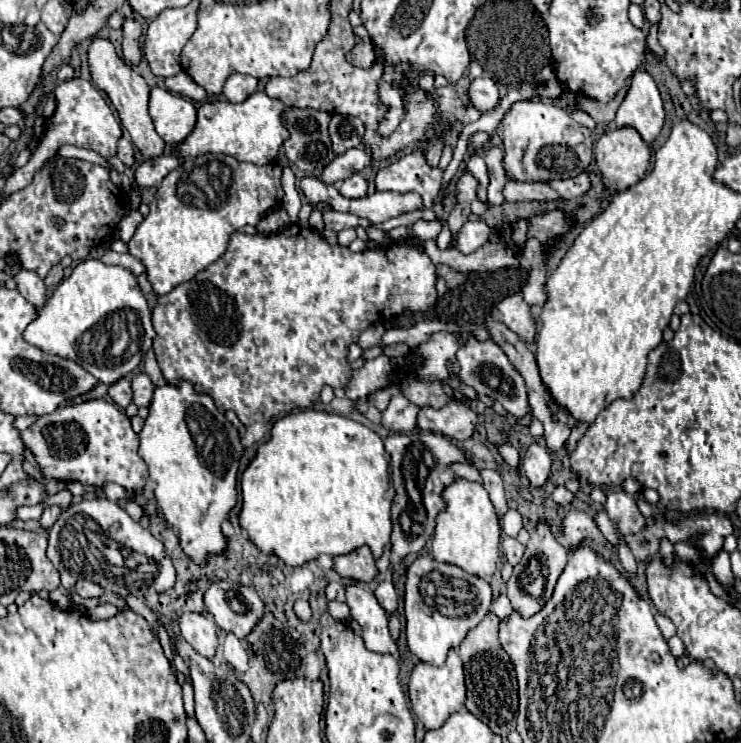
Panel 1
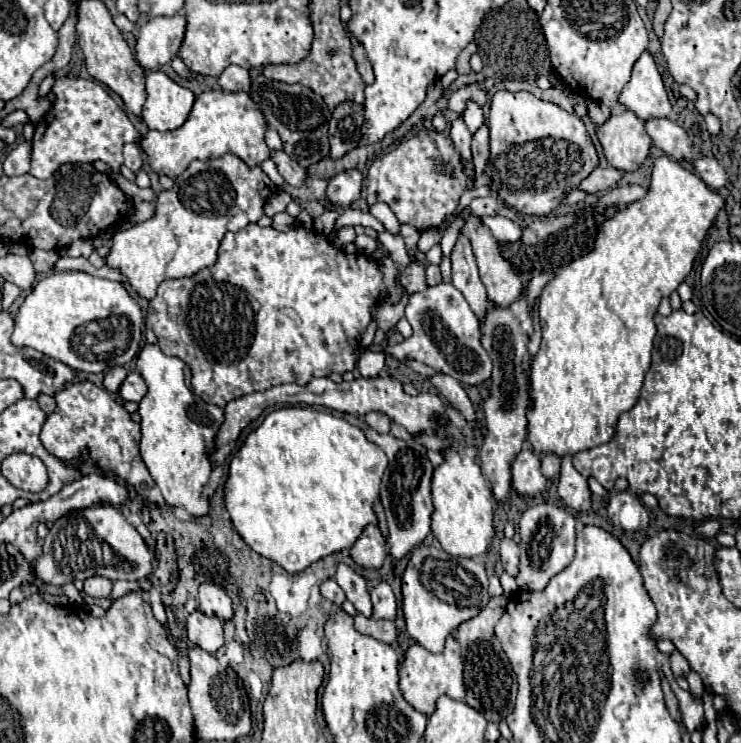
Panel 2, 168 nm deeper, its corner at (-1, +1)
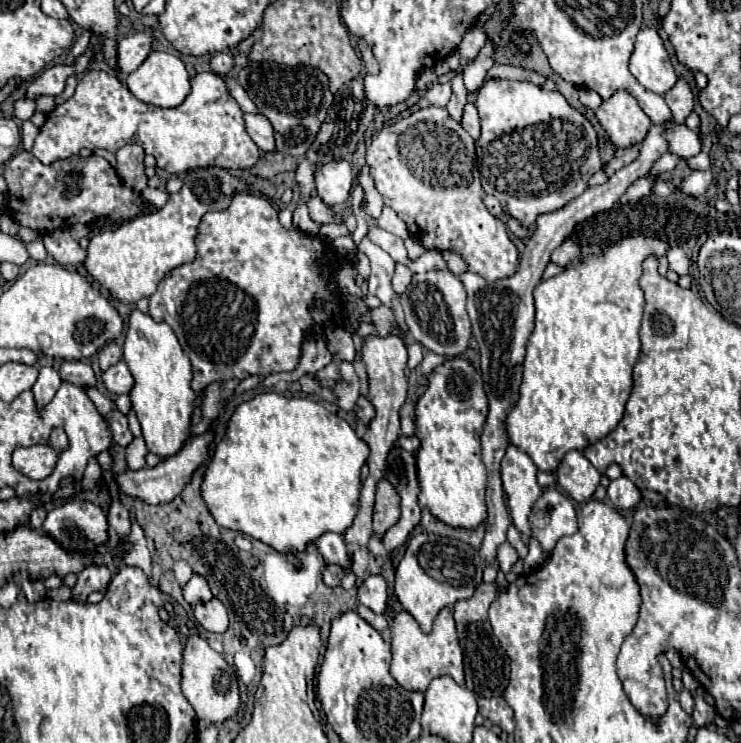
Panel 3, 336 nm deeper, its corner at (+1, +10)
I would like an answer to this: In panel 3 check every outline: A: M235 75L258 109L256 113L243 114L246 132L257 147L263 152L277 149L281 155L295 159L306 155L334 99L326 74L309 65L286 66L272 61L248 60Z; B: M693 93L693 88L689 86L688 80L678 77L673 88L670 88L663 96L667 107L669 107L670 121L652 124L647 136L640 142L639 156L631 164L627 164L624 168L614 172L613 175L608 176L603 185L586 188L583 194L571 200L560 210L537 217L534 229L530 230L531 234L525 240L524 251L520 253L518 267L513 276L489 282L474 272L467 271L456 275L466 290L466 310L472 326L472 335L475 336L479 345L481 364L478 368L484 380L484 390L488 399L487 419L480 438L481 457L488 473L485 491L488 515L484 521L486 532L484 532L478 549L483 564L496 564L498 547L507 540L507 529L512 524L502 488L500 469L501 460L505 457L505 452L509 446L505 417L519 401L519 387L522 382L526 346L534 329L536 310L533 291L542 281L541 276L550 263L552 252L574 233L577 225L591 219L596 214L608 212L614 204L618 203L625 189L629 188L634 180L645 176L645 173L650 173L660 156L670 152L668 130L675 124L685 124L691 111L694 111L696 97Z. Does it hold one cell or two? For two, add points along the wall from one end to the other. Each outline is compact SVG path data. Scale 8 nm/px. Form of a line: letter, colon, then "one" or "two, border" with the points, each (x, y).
A: two, border (258, 112), (271, 125), (275, 149)
B: one

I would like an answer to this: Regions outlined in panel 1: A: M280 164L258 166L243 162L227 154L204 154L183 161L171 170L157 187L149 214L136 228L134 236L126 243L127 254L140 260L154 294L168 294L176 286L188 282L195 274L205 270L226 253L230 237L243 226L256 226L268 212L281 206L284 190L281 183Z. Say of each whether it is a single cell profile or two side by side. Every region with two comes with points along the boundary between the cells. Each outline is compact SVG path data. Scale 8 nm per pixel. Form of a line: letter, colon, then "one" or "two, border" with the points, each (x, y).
A: one

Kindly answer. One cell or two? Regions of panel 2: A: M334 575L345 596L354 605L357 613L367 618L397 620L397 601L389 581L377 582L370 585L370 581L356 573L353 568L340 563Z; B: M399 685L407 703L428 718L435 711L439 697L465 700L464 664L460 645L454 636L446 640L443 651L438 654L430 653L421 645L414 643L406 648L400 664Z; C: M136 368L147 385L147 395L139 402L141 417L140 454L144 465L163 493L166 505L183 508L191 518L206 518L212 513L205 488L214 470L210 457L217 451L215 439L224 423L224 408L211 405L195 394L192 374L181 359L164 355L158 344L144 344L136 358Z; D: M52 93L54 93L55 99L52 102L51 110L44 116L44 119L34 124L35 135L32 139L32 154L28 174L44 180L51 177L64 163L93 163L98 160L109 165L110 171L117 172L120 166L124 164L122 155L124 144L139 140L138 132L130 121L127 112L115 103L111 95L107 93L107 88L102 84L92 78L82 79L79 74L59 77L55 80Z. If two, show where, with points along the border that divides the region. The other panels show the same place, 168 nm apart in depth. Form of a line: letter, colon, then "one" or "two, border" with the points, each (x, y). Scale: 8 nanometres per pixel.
A: two, border (371, 585), (369, 596), (374, 617)
B: one
C: one
D: one

